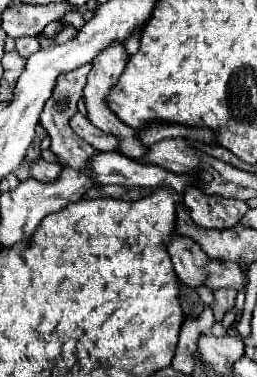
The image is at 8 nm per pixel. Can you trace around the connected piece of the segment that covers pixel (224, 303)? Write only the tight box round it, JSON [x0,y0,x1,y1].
[212,288,237,321]

